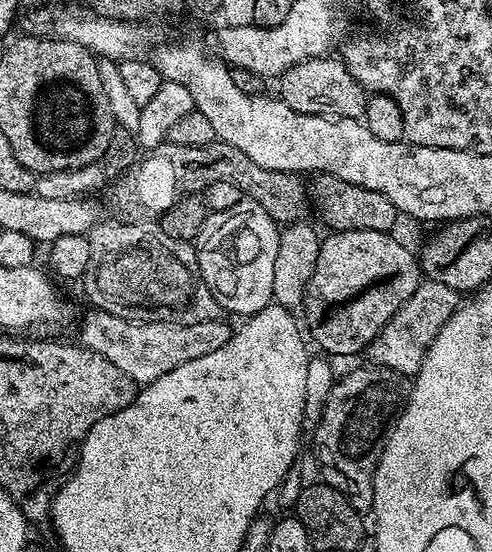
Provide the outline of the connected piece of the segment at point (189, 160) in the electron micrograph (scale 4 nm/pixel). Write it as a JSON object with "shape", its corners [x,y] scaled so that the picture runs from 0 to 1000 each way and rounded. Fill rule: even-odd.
{"shape":[[[443,250],[417,264],[360,264],[333,257],[305,270],[215,342],[217,370],[234,382],[236,400],[252,406],[315,402],[374,353],[376,344],[409,351],[431,330],[465,330],[482,337],[500,361],[530,373],[530,380],[539,380],[561,406],[581,409],[614,400],[624,377],[628,384],[628,341],[616,326],[614,317],[596,312],[539,308],[539,301],[522,301],[514,286],[490,279],[482,264],[465,264]]]}

